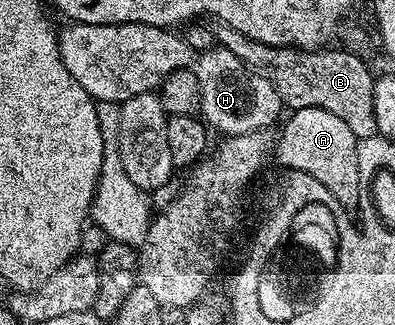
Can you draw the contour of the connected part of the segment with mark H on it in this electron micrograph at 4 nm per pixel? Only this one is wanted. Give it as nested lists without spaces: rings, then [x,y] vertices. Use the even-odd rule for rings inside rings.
[[[75,22],[60,27],[56,42],[70,78],[79,80],[97,102],[120,104],[131,100],[131,96],[152,94],[177,69],[187,69],[199,80],[200,117],[221,136],[265,130],[283,111],[279,92],[270,78],[250,69],[225,49],[196,50],[180,33],[164,26]]]

